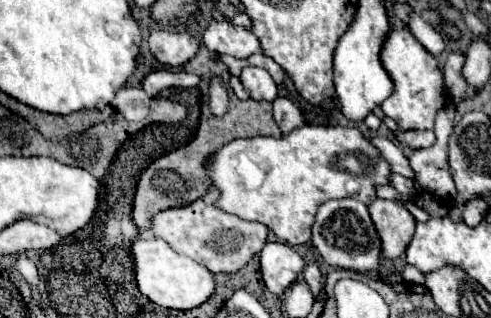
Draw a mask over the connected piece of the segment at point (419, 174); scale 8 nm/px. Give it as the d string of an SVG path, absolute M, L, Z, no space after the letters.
M444 107L436 115L436 143L430 149L418 149L408 159L420 187L436 197L454 199L456 185L448 167L448 135L454 125L454 107Z

